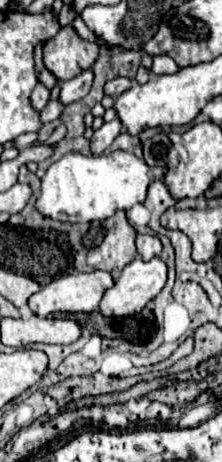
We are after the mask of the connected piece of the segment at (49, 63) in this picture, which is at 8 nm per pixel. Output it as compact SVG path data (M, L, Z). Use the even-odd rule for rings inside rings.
M61 26L61 30L45 42L43 60L45 66L59 80L71 80L79 72L91 68L99 56L99 46L83 40L73 26Z

